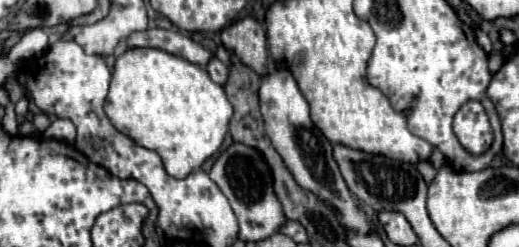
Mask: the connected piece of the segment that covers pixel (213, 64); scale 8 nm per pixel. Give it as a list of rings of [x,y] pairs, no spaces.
[[[212,57],[206,65],[206,71],[210,75],[210,79],[218,85],[224,85],[226,83],[226,73],[228,73],[228,67],[218,59],[218,57]]]

